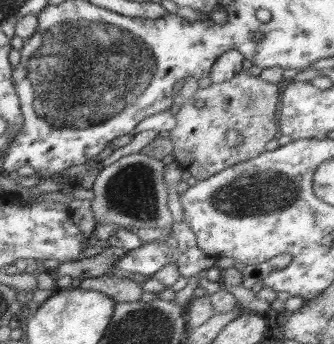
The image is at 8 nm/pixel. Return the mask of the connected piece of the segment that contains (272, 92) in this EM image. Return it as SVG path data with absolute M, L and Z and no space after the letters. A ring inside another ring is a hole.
M243 71L225 82L211 83L206 88L198 88L195 93L179 107L175 114L175 127L169 131L168 140L172 143L174 161L179 163L182 170L187 171L196 180L204 180L217 172L234 166L237 162L245 162L256 158L265 151L265 144L278 133L278 107L280 102L281 85L265 82L258 76L252 76ZM235 130L242 137L241 145L228 148L225 136Z

